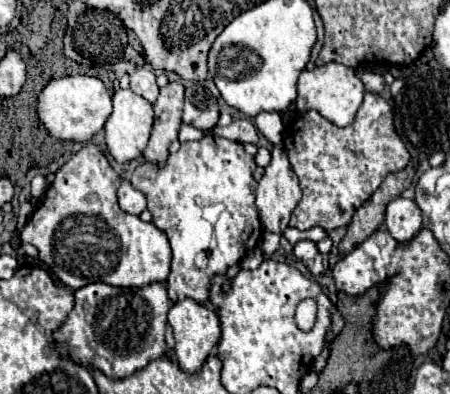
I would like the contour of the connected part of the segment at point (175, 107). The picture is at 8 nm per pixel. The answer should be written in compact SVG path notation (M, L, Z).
M170 82L166 88L160 88L160 96L154 102L154 130L144 150L146 160L164 164L168 156L168 146L176 140L178 128L182 124L182 106L184 86L180 82Z

